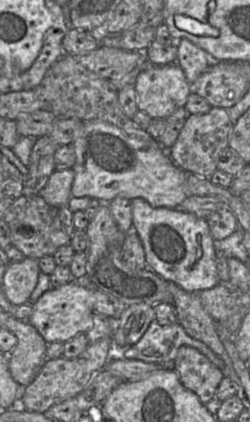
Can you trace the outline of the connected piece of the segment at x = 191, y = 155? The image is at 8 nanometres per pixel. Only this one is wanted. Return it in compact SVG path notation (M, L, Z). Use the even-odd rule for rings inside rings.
M212 107L206 114L189 115L177 141L167 150L168 155L184 171L210 179L217 170L220 155L229 147L232 129L233 124L224 108Z

